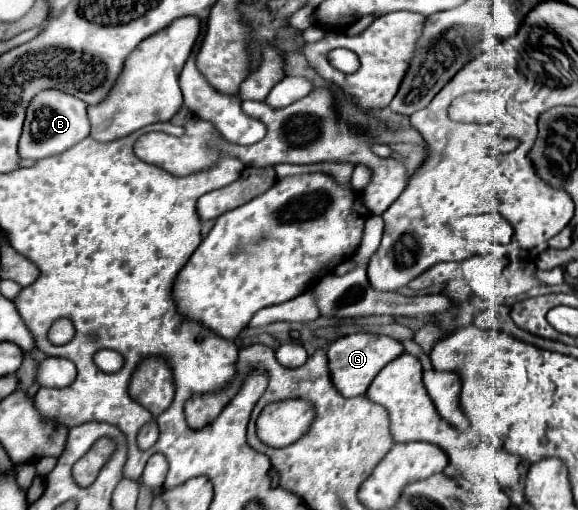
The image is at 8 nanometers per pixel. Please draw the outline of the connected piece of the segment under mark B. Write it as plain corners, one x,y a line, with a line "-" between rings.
44,89
40,91
26,109
26,121
24,121
24,133
20,137
20,157
28,159
40,159
40,157
52,157
60,155
66,149
80,143
90,133
90,123
86,115
86,103
78,97
64,93
60,89

